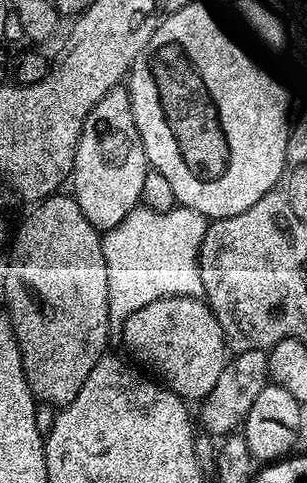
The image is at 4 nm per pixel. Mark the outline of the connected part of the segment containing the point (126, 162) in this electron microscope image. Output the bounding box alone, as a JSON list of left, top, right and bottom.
[71,89,150,233]

